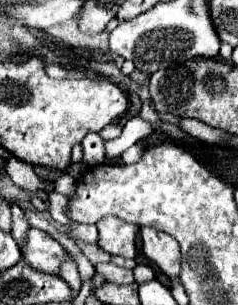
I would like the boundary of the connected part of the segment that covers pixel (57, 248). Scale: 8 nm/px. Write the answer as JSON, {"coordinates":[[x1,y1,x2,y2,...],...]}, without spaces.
{"coordinates":[[29,228,25,242,19,244,19,250,23,252,23,258,33,270,49,274,57,274,59,264,67,258,67,252,57,240,35,228]]}

